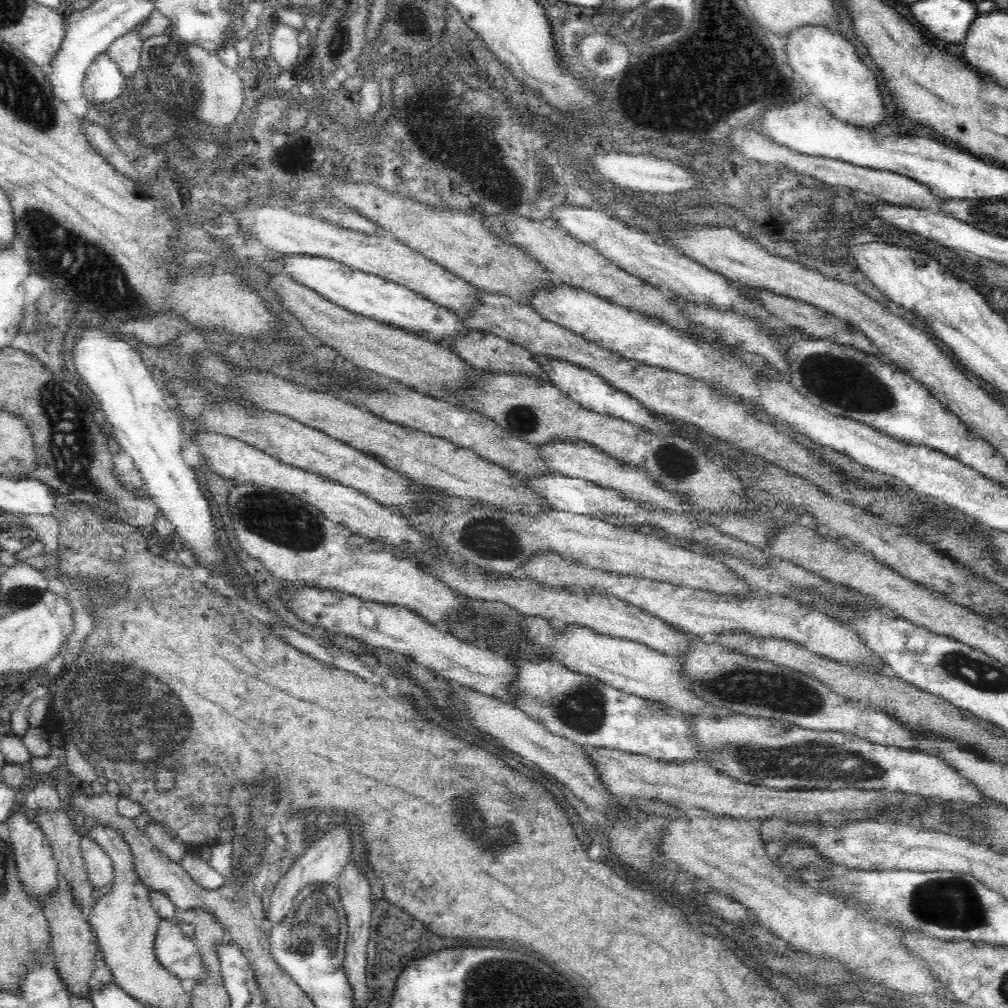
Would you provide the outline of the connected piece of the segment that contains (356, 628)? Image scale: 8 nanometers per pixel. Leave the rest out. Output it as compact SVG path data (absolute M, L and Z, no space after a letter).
M287 583L276 590L282 605L308 624L326 629L329 633L346 635L380 651L398 652L416 663L438 673L446 680L477 690L505 702L515 701L512 682L516 680L519 666L508 661L504 654L494 653L490 648L462 641L439 626L426 622L413 611L396 604L380 604L361 600L353 594L339 590L319 590L304 584L294 588Z

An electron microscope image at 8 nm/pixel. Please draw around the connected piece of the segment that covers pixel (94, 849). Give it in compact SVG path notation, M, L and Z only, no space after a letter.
M83 836L80 839L81 851L87 868L88 879L91 882L95 894L113 882L113 861L104 852L104 849L90 837Z

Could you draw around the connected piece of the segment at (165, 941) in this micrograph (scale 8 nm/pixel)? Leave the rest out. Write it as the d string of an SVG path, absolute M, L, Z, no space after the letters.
M161 918L154 953L160 966L181 981L195 980L197 983L210 978L196 943L184 936L176 922Z

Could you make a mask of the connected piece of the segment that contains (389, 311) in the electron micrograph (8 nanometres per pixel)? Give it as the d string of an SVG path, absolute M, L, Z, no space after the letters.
M280 253L280 256L276 256L276 263L282 265L284 274L292 277L302 286L316 291L330 302L353 313L375 318L376 321L408 330L413 334L420 334L420 336L424 334L425 338L433 342L456 336L458 332L467 332L470 329L464 327L464 322L445 307L440 307L404 286L385 281L375 274L366 274L351 269L340 262L320 256Z

